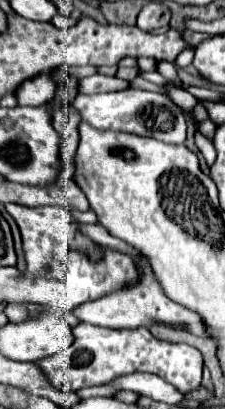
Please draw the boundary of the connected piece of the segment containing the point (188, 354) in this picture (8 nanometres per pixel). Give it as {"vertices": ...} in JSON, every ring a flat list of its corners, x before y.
{"vertices":[[81,323,73,327,73,335,75,335,75,343,71,349,60,351,35,363,47,377,49,385,59,391,75,393,83,387,101,385,119,375,129,375,137,371,159,375,161,379,177,387,181,393,189,393,201,385,203,355,191,345,167,343,157,339,149,333,147,327,109,329,109,327,95,327,95,325]]}

